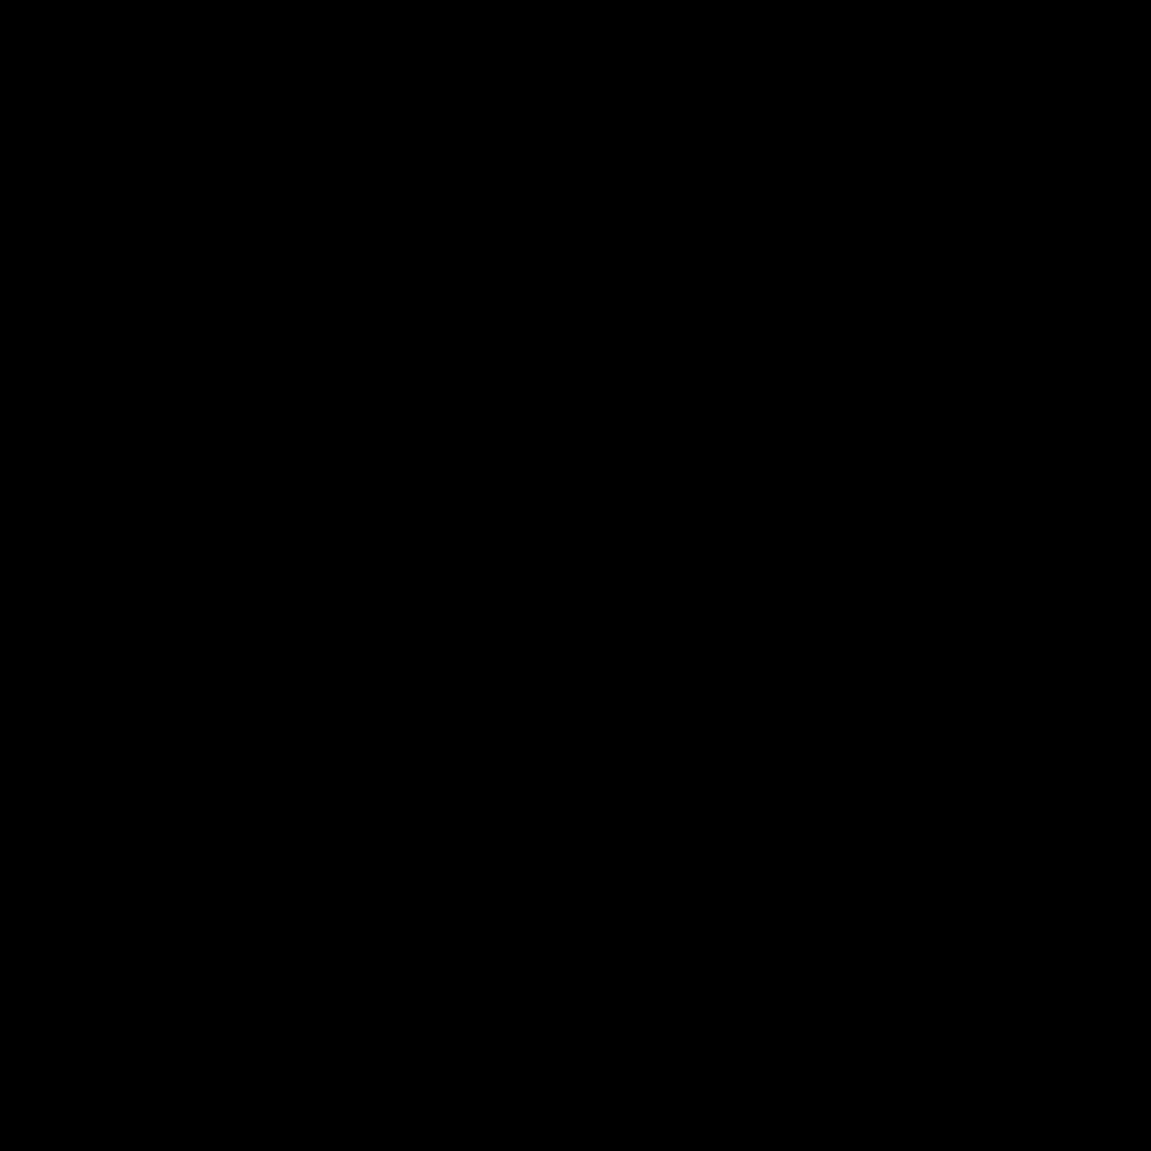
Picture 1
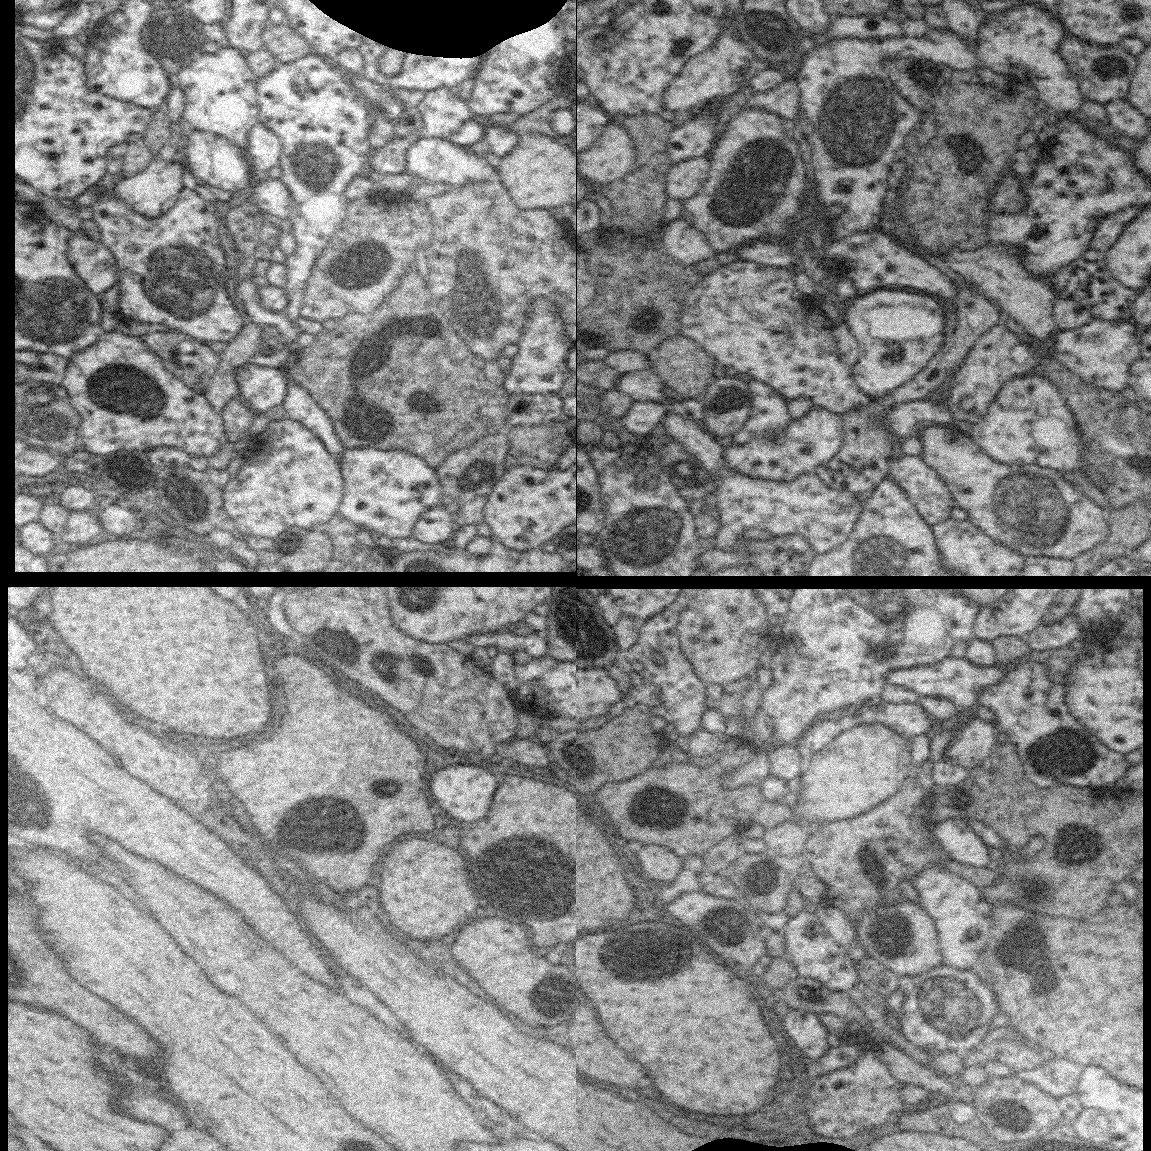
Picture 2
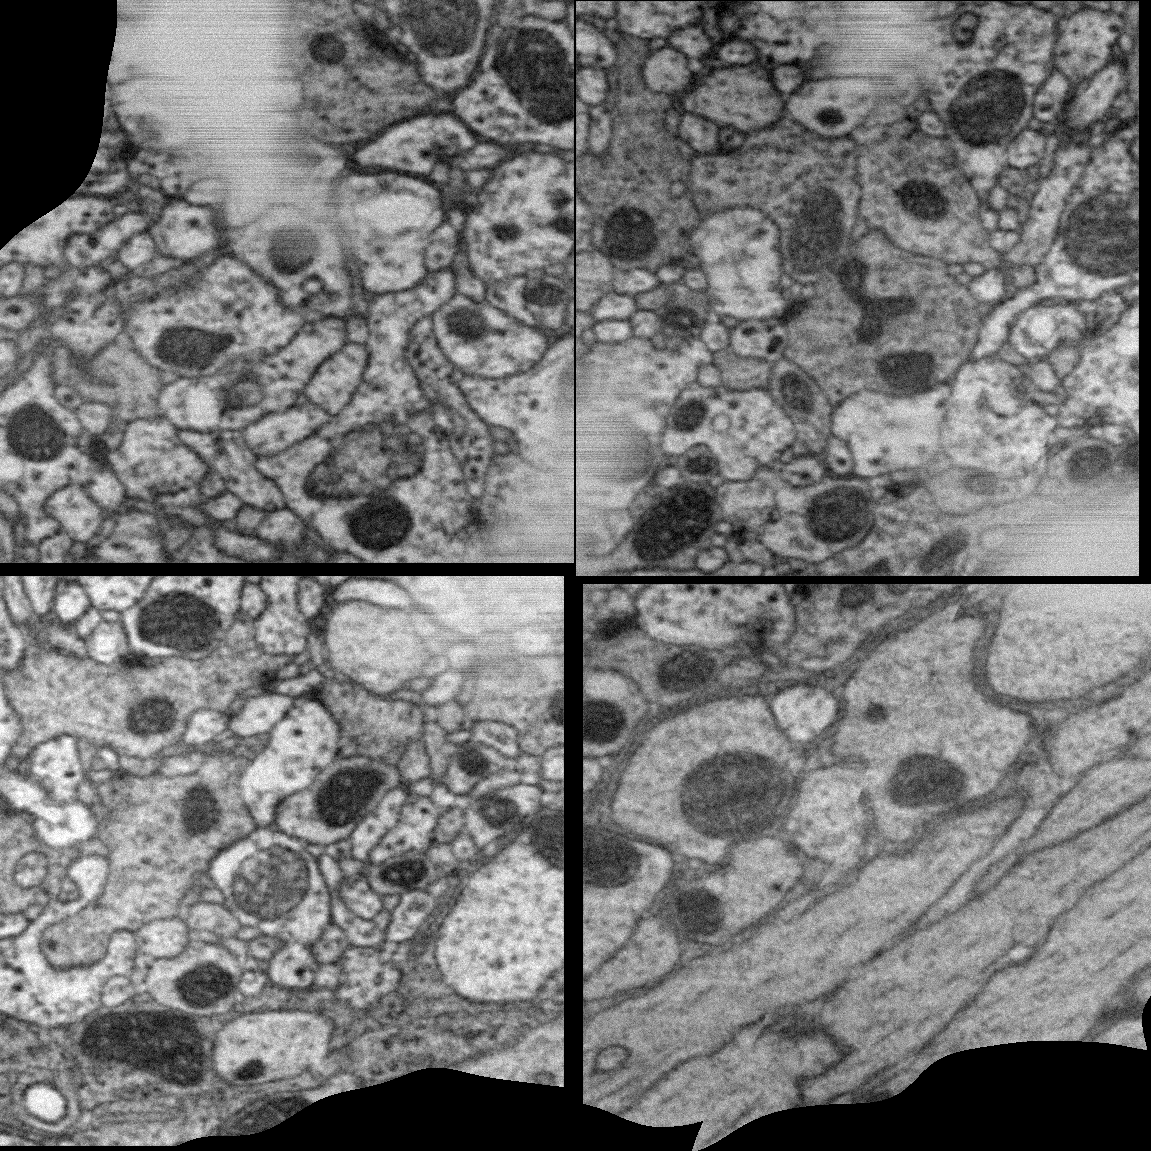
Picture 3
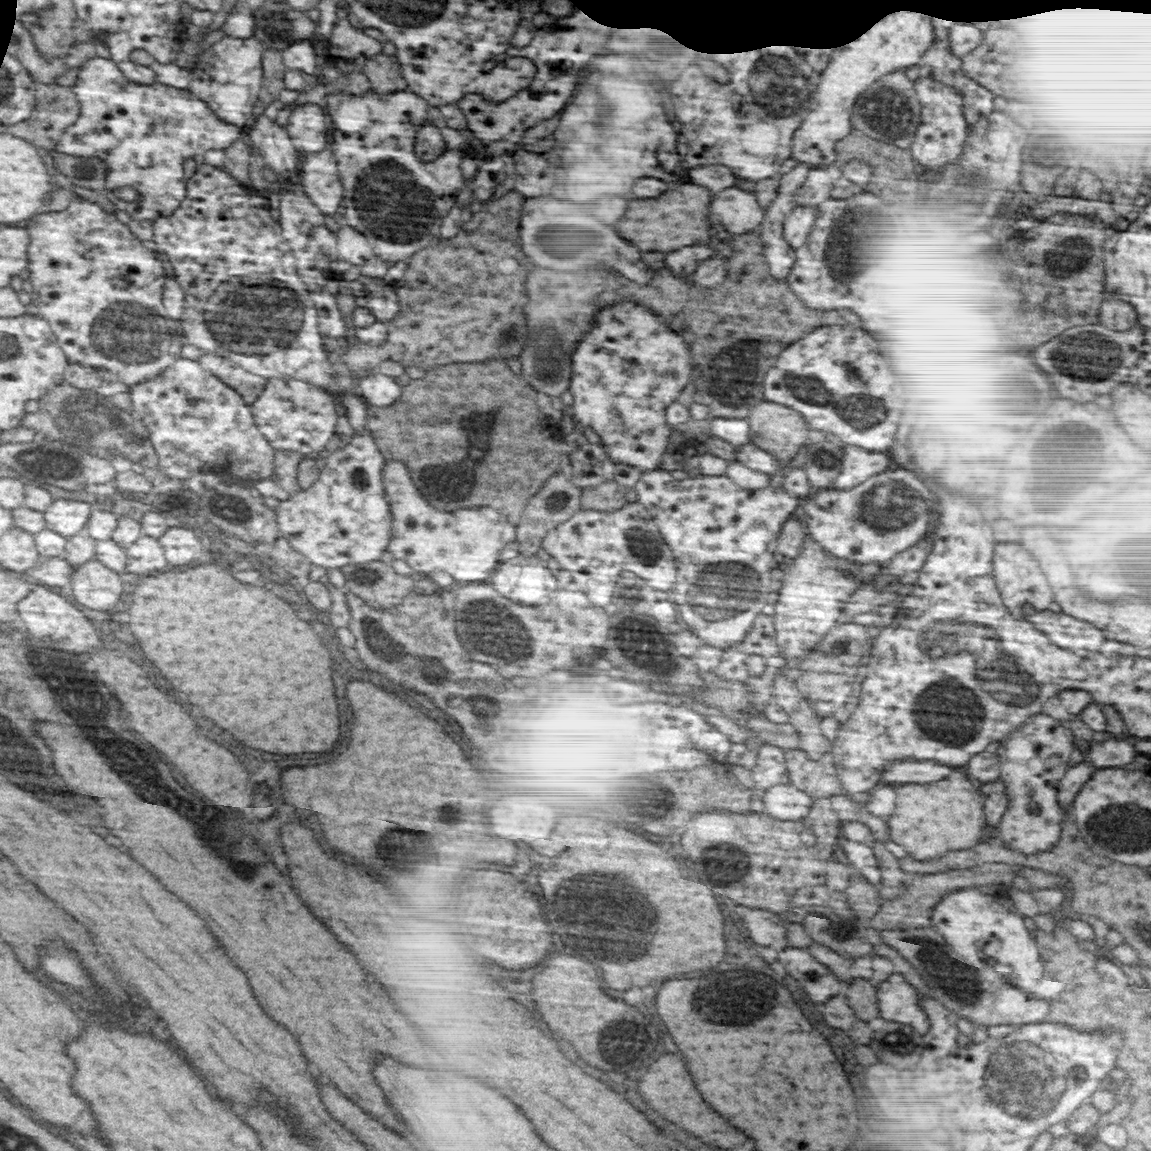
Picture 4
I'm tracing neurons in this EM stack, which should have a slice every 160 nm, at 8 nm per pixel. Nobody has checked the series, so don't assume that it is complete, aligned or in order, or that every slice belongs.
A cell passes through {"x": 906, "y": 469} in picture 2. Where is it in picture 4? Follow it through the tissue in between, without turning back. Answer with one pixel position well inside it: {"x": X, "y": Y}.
{"x": 1022, "y": 583}

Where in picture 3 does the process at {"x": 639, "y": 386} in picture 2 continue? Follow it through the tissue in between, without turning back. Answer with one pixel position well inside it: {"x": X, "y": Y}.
{"x": 615, "y": 307}

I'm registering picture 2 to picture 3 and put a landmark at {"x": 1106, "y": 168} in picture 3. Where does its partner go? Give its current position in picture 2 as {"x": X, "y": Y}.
{"x": 193, "y": 217}

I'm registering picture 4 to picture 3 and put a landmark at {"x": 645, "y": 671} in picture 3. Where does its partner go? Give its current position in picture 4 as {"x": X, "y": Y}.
{"x": 677, "y": 803}

